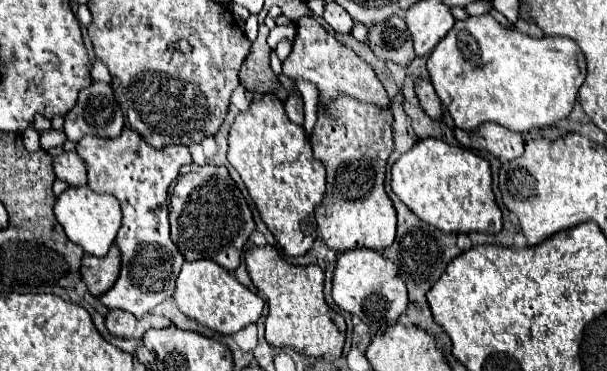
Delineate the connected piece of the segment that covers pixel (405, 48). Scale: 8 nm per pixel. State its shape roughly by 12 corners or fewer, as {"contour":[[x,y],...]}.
{"contour":[[391,17],[369,27],[377,59],[409,65],[415,59],[405,21]]}

